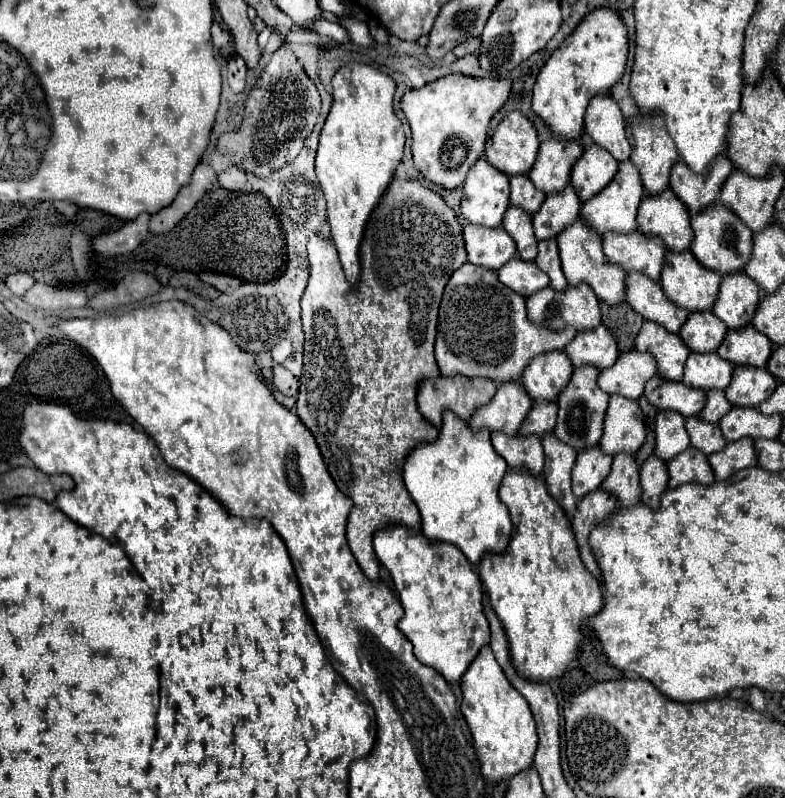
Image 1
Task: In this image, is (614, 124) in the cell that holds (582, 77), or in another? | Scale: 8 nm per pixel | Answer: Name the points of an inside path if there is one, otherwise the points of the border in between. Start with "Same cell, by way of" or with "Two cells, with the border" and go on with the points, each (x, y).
Two cells, with the border (584, 133), (584, 116), (587, 107), (591, 102), (591, 99), (600, 94), (610, 93)

